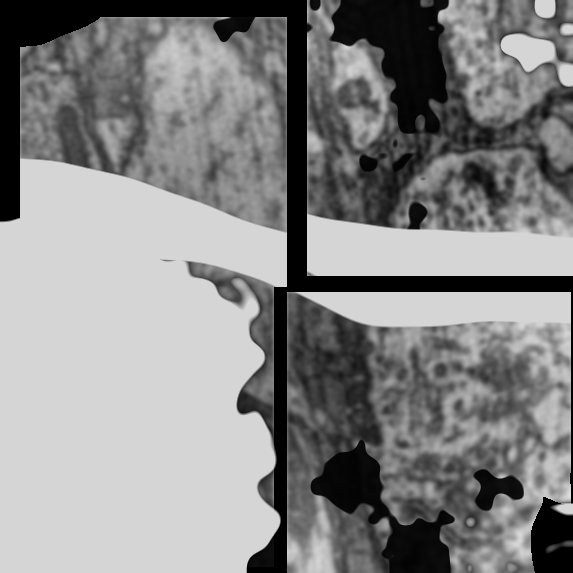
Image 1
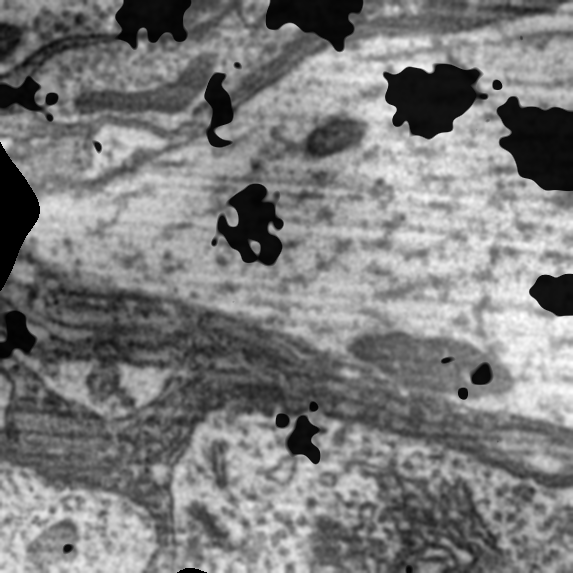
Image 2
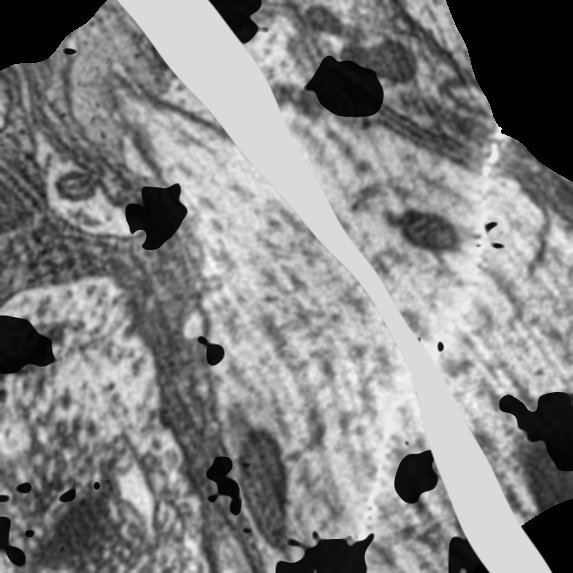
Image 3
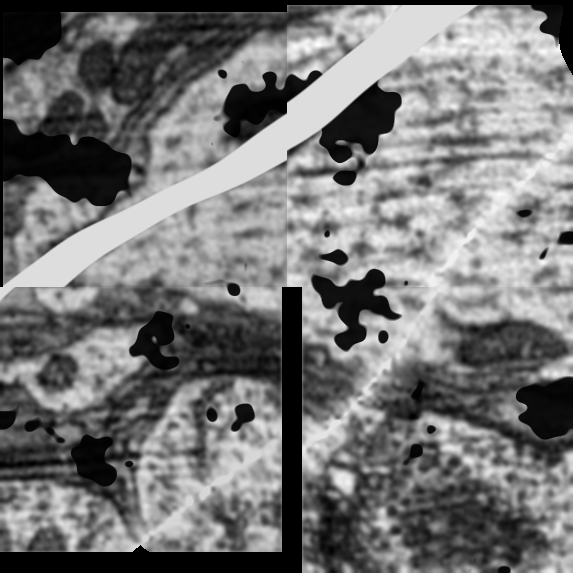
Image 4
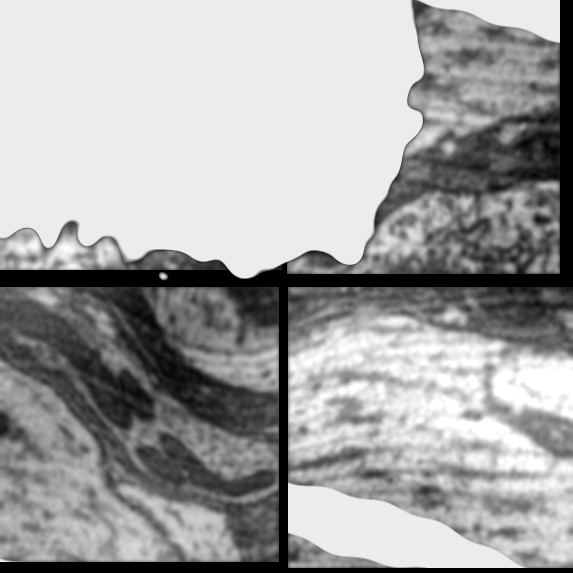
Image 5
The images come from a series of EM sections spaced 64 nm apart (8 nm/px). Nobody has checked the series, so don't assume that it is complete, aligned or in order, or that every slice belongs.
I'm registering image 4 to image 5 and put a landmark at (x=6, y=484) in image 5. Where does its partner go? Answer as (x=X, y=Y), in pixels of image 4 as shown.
(x=273, y=211)

